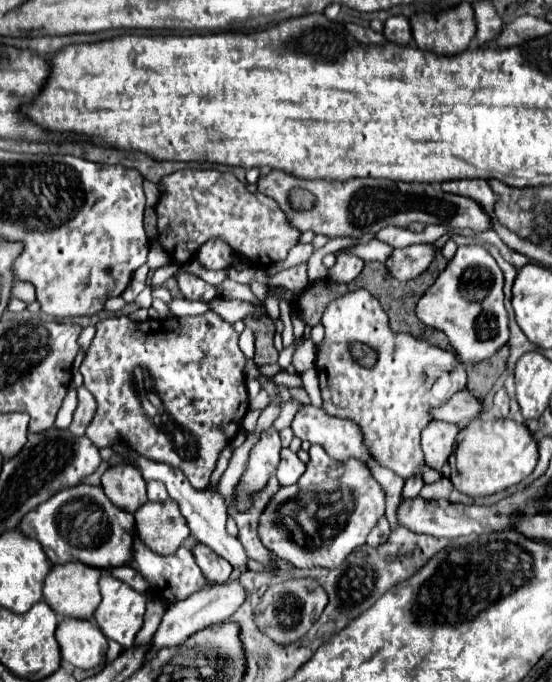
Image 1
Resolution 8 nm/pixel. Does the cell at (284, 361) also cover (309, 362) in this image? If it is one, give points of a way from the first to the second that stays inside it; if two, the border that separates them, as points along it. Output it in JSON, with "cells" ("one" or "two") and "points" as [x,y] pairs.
{"cells":"two","points":[[291,365],[295,352],[299,349],[299,346],[303,345],[303,342],[306,342],[306,340]]}

